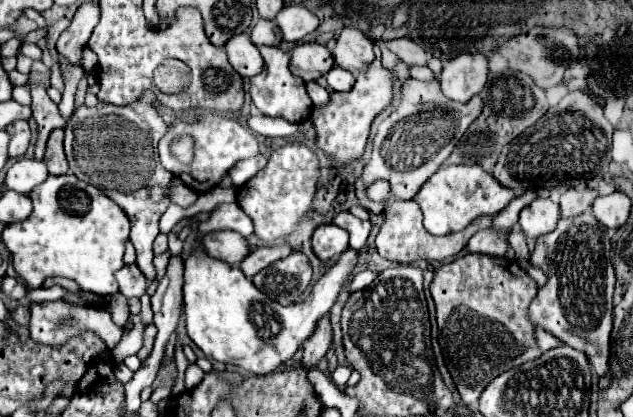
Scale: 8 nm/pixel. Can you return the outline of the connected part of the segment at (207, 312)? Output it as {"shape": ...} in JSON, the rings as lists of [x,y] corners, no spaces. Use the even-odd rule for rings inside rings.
{"shape":[[[197,247],[185,263],[183,311],[187,335],[213,361],[233,365],[243,373],[259,377],[269,375],[291,361],[297,349],[315,333],[319,319],[329,313],[355,263],[357,251],[347,249],[339,257],[337,265],[319,279],[303,303],[293,303],[283,309],[279,303],[271,305],[271,299],[261,293],[239,267],[221,263]]]}

